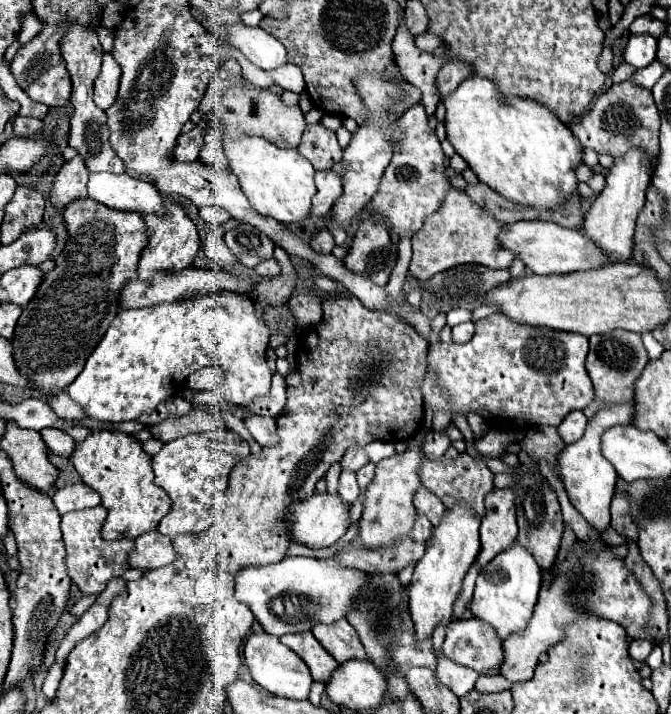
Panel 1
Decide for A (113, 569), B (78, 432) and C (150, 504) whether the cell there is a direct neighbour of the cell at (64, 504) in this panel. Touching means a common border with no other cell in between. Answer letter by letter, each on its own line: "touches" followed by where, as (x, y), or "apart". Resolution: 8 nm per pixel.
A: touches (82, 509)
B: apart
C: touches (94, 490)

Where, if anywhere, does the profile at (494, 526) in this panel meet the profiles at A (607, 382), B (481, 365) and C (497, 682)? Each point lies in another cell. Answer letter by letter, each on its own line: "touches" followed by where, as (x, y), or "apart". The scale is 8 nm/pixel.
A: apart
B: apart
C: apart

